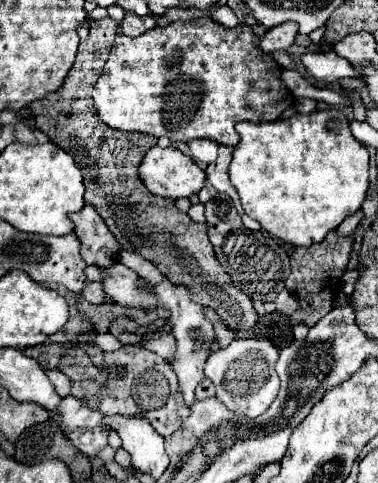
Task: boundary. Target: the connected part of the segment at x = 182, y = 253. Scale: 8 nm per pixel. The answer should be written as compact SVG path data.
M104 17L90 21L90 35L86 41L80 41L76 61L60 91L30 105L32 115L42 119L42 127L38 129L74 157L84 175L84 201L100 213L122 249L134 251L154 263L160 273L174 285L184 285L192 293L192 301L214 309L228 325L228 329L232 329L238 337L252 337L256 335L254 327L258 315L250 297L232 285L228 273L224 273L216 261L212 243L208 241L206 223L192 221L174 205L172 199L148 193L140 181L140 161L144 159L144 153L156 145L158 139L146 133L126 133L112 129L96 117L92 89L104 69L116 35L118 23L114 19Z

